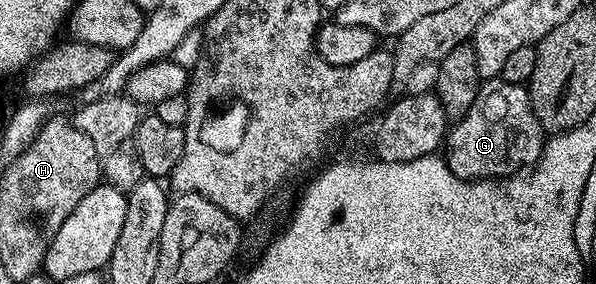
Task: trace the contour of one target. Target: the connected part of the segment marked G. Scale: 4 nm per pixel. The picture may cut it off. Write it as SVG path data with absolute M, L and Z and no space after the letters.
M488 79L480 85L470 111L447 130L446 160L450 171L457 173L461 181L500 179L509 172L512 161L521 161L524 167L535 165L545 140L546 134L534 115L527 88Z

